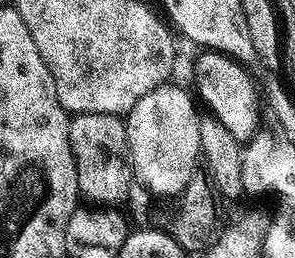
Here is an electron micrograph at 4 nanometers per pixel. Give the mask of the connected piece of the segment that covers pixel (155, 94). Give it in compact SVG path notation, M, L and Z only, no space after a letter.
M163 84L149 90L140 100L136 100L136 104L124 118L126 153L133 177L137 185L139 182L144 189L151 190L154 194L162 194L158 196L173 196L180 193L190 183L190 179L195 177L194 165L200 162L200 124L198 123L200 112L194 108L195 99L192 96L190 99L184 87L170 85Z

